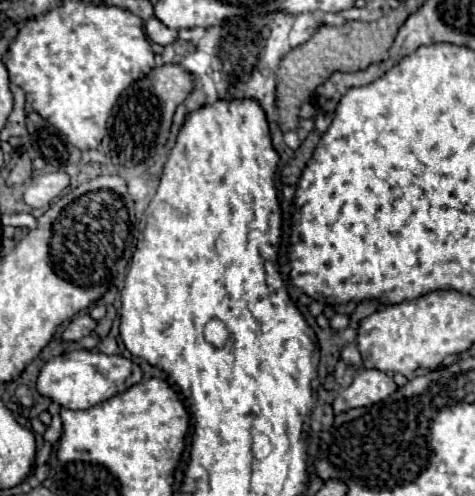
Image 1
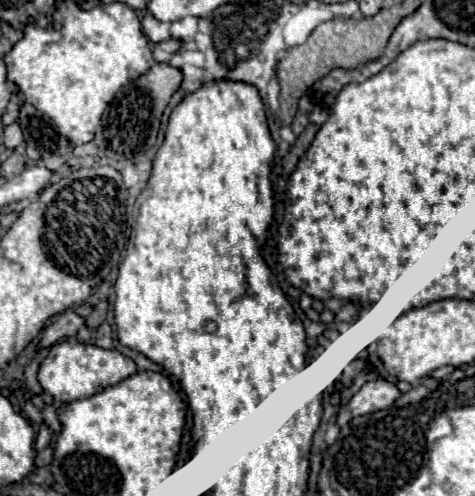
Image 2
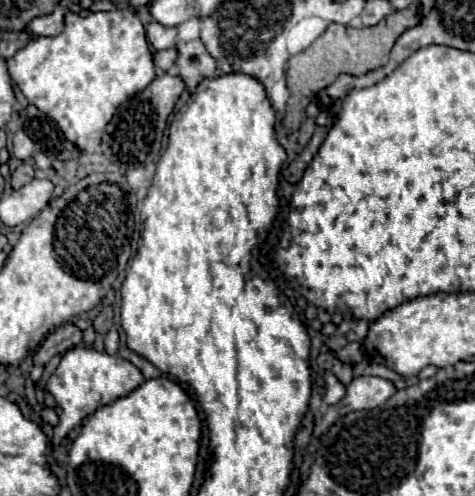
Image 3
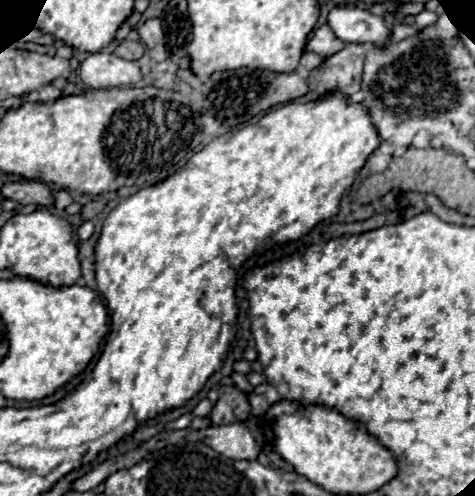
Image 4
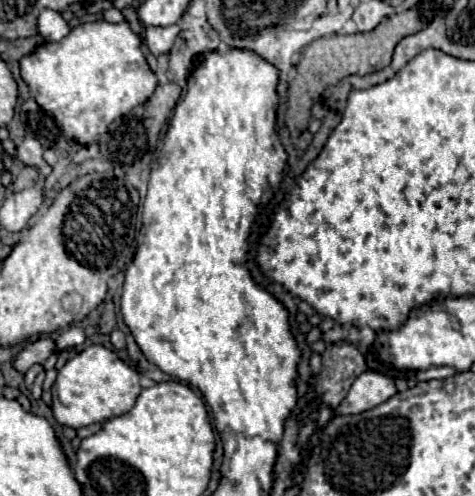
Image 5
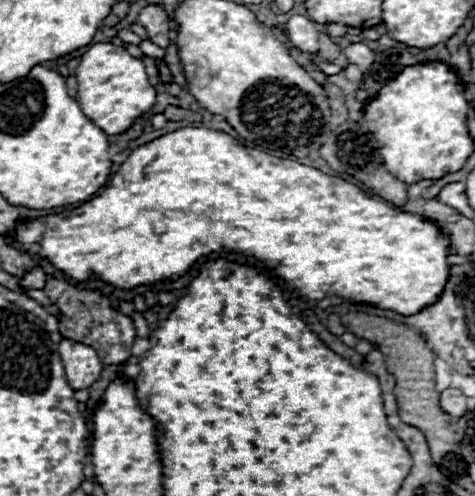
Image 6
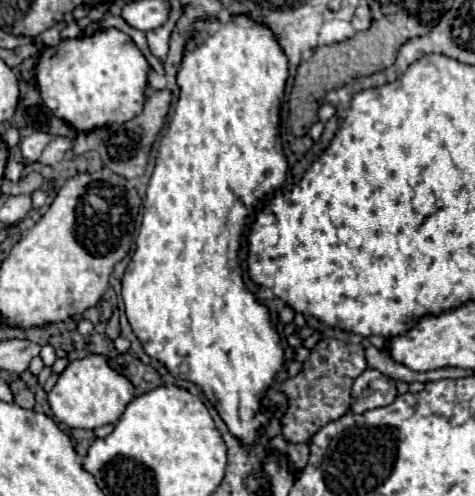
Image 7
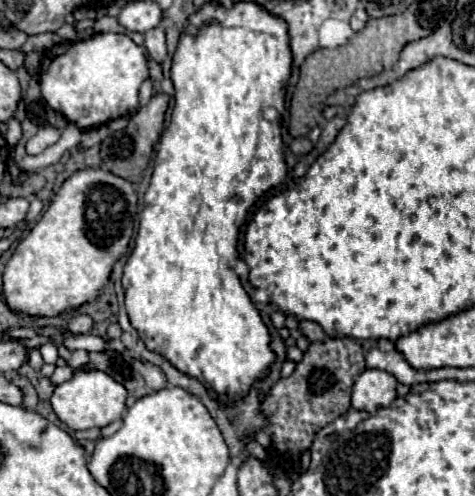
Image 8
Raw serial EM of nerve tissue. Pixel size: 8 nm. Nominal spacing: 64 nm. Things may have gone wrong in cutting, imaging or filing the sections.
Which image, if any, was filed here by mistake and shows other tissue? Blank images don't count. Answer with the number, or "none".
none

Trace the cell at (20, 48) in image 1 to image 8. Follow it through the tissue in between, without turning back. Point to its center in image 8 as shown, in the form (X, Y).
(89, 82)

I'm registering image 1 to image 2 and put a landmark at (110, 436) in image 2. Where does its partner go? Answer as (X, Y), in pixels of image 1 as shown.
(119, 446)

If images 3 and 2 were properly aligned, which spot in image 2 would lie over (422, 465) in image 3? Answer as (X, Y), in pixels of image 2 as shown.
(424, 467)

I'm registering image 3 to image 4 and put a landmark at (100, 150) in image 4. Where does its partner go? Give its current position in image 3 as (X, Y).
(70, 270)

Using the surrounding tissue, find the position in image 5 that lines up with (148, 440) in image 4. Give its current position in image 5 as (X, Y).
(303, 449)

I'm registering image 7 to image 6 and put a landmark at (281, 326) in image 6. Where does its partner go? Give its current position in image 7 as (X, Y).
(310, 196)

